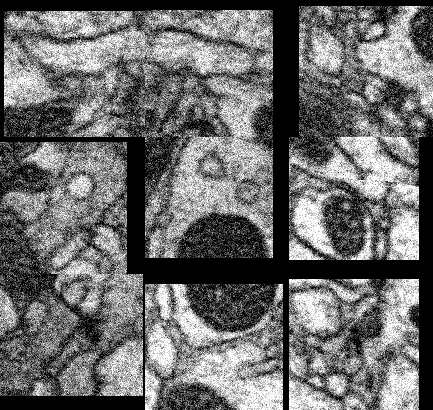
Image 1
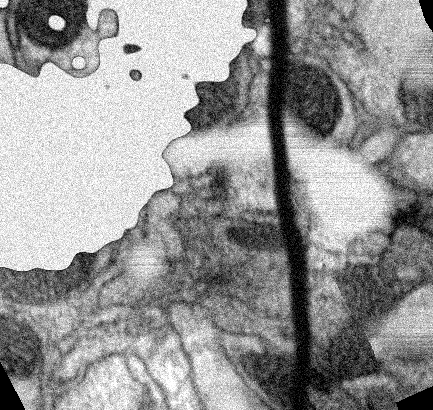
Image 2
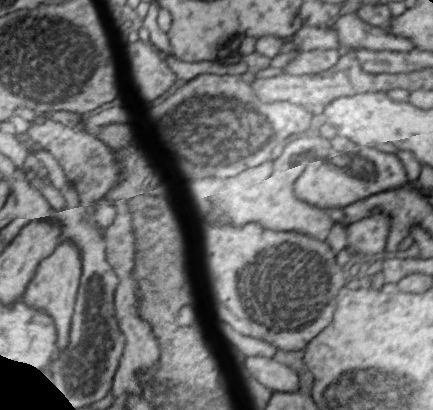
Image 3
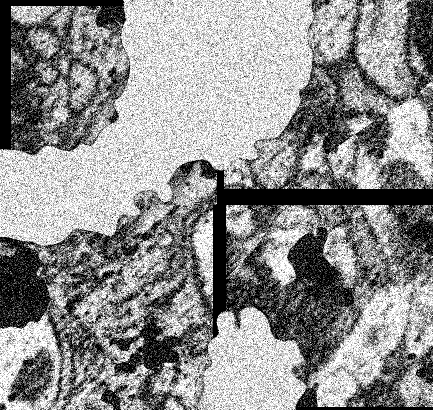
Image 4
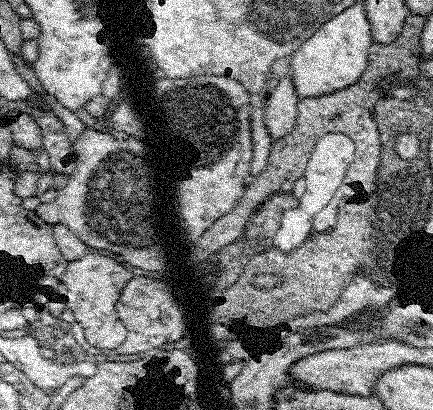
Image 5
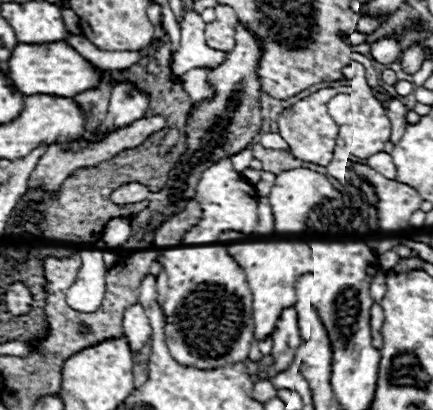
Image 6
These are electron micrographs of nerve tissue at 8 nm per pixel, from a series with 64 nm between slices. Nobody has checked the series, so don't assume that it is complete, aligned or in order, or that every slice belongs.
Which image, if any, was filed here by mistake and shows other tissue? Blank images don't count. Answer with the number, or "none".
4

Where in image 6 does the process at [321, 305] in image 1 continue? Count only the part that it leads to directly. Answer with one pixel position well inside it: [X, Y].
[287, 339]

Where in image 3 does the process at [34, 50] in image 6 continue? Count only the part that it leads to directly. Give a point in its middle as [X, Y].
[9, 274]

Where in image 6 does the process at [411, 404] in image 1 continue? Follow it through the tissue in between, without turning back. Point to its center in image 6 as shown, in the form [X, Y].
[337, 274]

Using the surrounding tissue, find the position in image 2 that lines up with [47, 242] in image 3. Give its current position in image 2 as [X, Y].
[182, 367]

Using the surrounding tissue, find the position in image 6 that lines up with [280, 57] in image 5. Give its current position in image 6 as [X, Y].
[143, 388]

